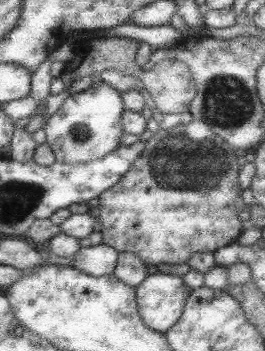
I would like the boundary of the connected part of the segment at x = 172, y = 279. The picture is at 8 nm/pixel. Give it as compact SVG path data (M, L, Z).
M152 273L135 288L135 302L141 321L157 333L164 334L182 313L188 286L175 274Z

